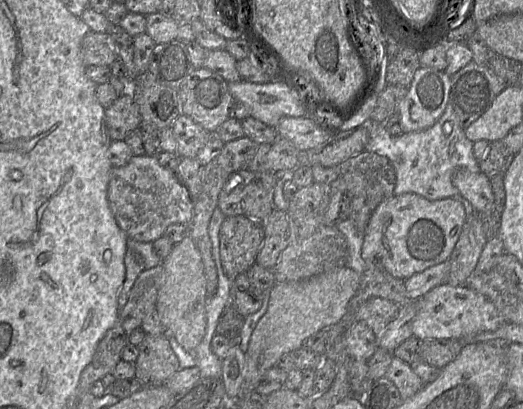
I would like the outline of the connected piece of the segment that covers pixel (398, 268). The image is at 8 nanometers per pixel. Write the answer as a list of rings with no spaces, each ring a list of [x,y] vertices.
[[[414,193],[394,195],[373,211],[363,236],[361,256],[366,266],[380,264],[393,277],[406,280],[450,258],[470,213],[460,197],[427,200]]]

